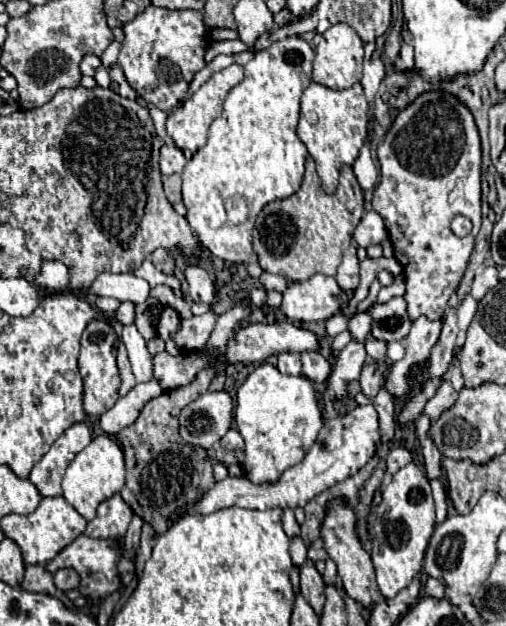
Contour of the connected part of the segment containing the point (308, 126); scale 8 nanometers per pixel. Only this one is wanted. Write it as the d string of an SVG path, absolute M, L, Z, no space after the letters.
M311 83L303 91L297 135L307 145L309 155L315 159L317 173L321 177L325 193L335 193L339 185L341 165L351 165L357 159L359 149L367 139L367 111L369 103L363 95L361 83L355 83L353 87L343 91L333 91L325 85Z

